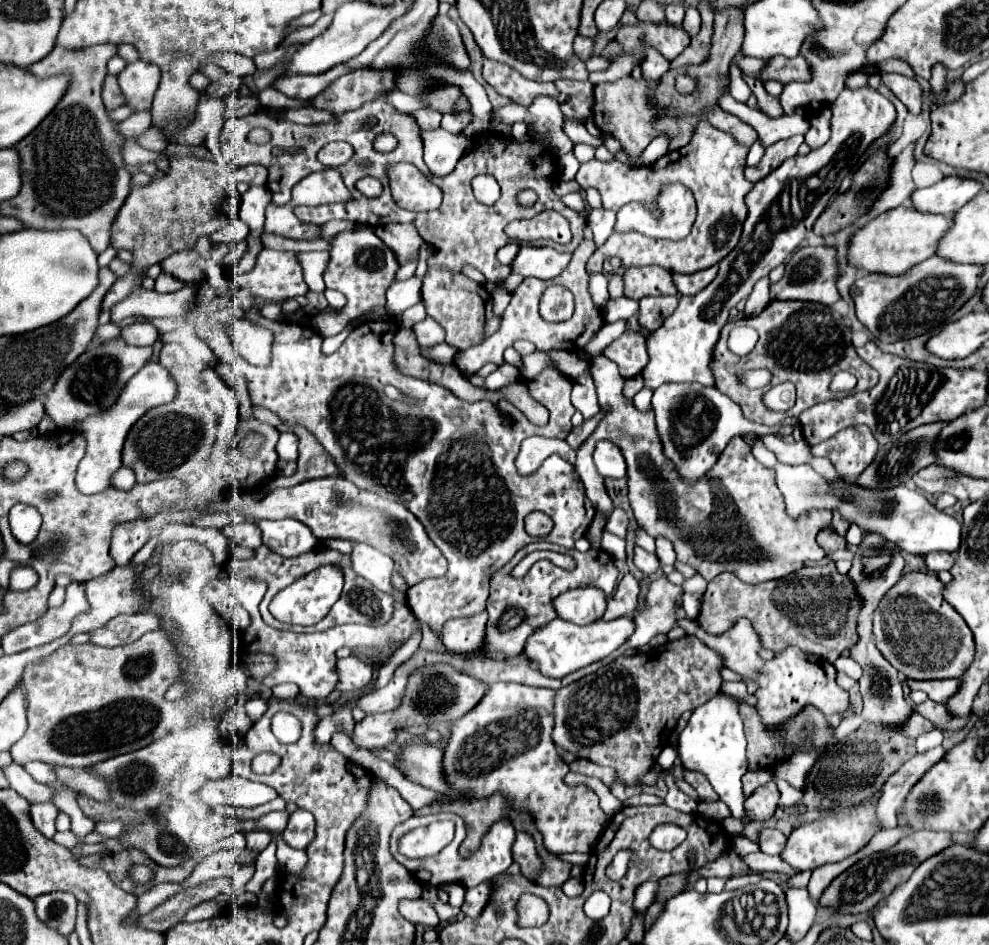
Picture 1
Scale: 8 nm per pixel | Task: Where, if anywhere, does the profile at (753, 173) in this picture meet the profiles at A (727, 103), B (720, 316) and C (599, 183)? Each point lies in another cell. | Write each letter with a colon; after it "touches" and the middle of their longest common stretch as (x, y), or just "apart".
A: touches (784, 139)
B: touches (775, 168)
C: touches (746, 177)

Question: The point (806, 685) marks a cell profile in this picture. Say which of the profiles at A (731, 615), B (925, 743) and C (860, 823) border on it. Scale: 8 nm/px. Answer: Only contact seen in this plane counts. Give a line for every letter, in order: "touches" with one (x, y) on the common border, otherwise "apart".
A: touches (731, 626)
B: apart
C: apart

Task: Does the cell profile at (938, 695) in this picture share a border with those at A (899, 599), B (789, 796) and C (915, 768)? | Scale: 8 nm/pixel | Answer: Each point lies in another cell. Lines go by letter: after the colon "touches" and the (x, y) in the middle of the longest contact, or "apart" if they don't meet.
A: touches (933, 678)
B: apart
C: apart

